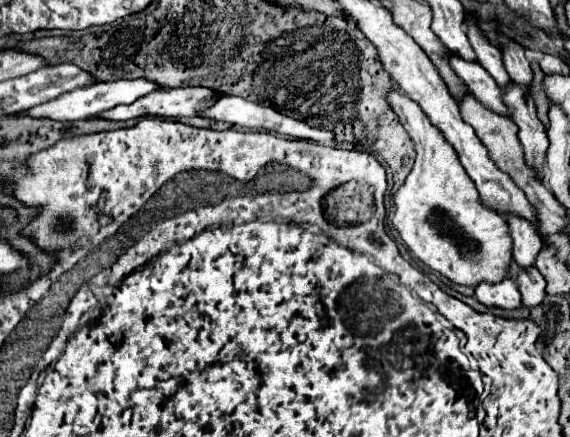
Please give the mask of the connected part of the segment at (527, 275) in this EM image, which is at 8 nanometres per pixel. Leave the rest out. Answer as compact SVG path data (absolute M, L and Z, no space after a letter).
M525 268L519 274L519 292L525 308L535 308L545 300L545 278L535 268Z

